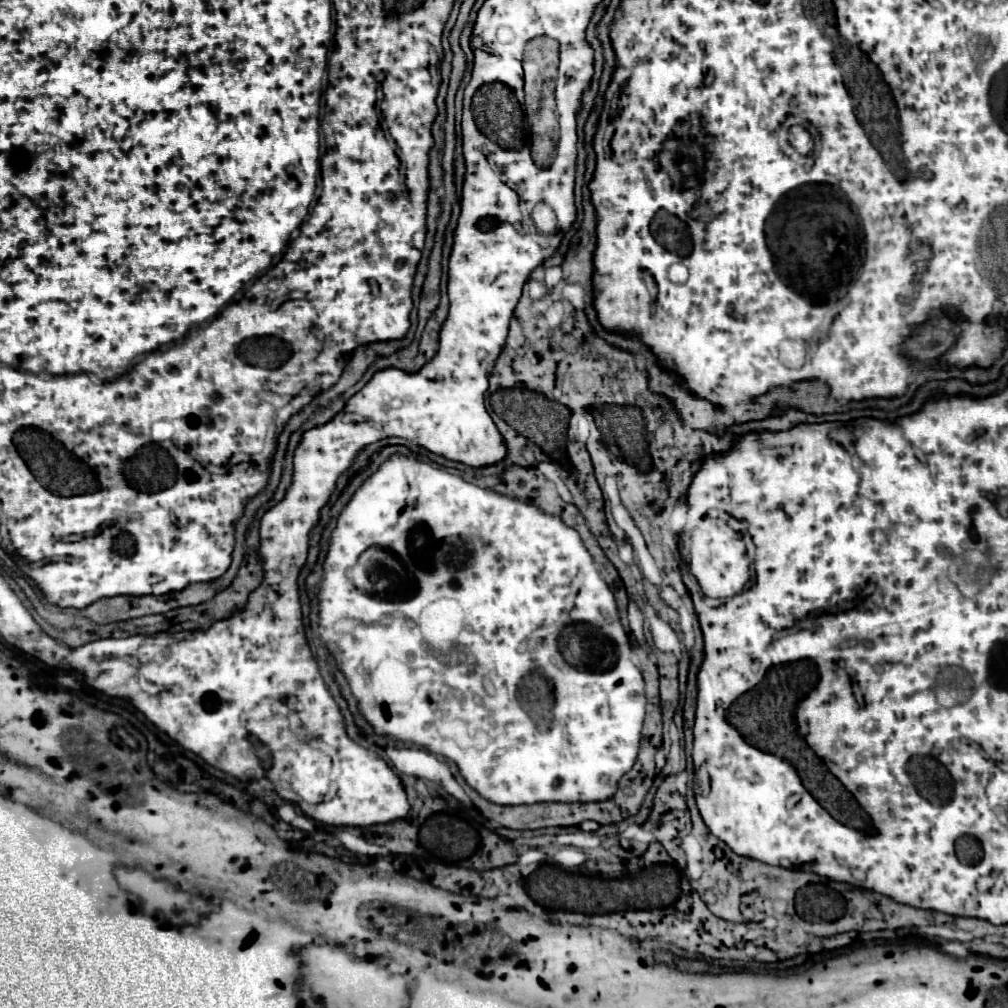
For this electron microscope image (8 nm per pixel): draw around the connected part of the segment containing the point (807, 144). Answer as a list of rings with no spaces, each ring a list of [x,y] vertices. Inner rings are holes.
[[[799,125],[792,126],[788,130],[789,142],[793,144],[793,148],[795,148],[799,154],[812,154],[817,148],[814,137],[808,131],[807,128]]]

